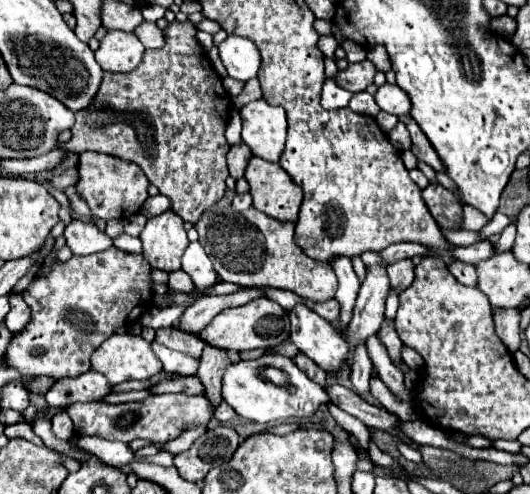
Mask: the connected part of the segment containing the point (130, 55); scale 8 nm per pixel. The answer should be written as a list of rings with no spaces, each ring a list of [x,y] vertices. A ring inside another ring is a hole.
[[[108,31],[94,55],[104,71],[128,73],[138,67],[142,53],[144,45],[138,41],[138,37],[134,37],[134,33]]]

